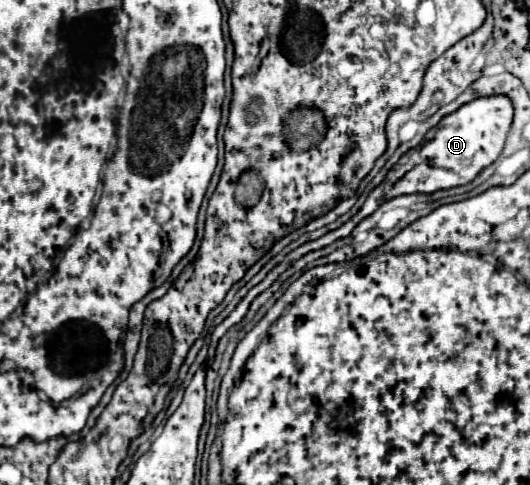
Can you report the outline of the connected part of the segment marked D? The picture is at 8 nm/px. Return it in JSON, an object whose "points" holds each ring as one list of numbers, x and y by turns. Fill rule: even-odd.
{"points":[[486,96,486,98,476,98,464,106,460,106,456,112,444,116,438,126,430,128,424,142,418,144,416,148,408,150,394,166,392,170,386,174,384,182,380,186,376,186,364,206,360,208,358,214,354,214,346,224,342,224,340,228,324,234,322,238,318,240,312,240,312,242,306,242,302,246,298,246,296,250,292,250,288,256,287,261,283,261,279,265,276,265,261,281,258,286,254,286,240,302,238,306,230,312,230,316,224,318,222,324,216,326,216,330,212,332,212,342,210,342,210,348,216,348,218,340,224,336,224,332,228,328,232,328,234,324,238,324,244,314,248,312,248,306,250,302,262,293,262,290,269,288,273,282,286,271,291,264,289,262,296,262,300,256,308,254,310,250,318,250,318,248,324,248,328,244,332,244,334,240,338,238,344,238,348,236,356,226,358,222,362,222,366,216,370,216,382,202,390,200,390,198,396,198,396,196,402,196,402,194,432,194,436,190,444,190,444,188,452,188,452,186,464,186,468,182,472,182,486,166,490,166,502,152,504,148,504,142,506,142,506,134,508,134,508,128,512,124,512,102,506,98,506,96]]}

